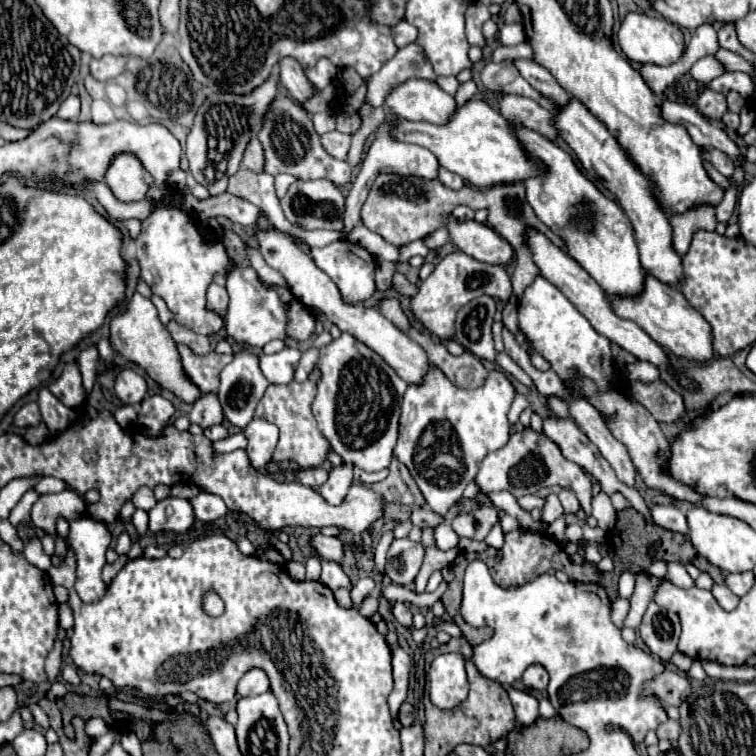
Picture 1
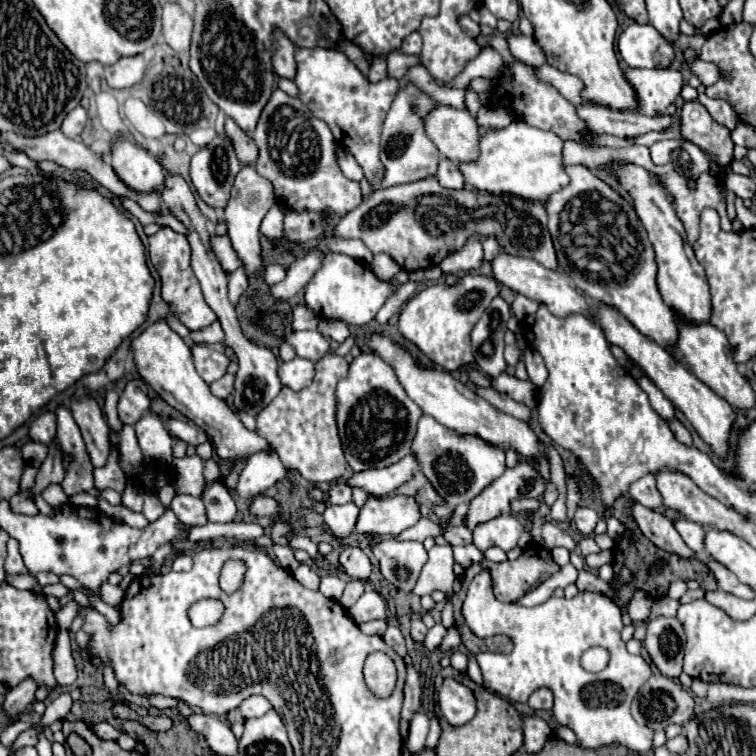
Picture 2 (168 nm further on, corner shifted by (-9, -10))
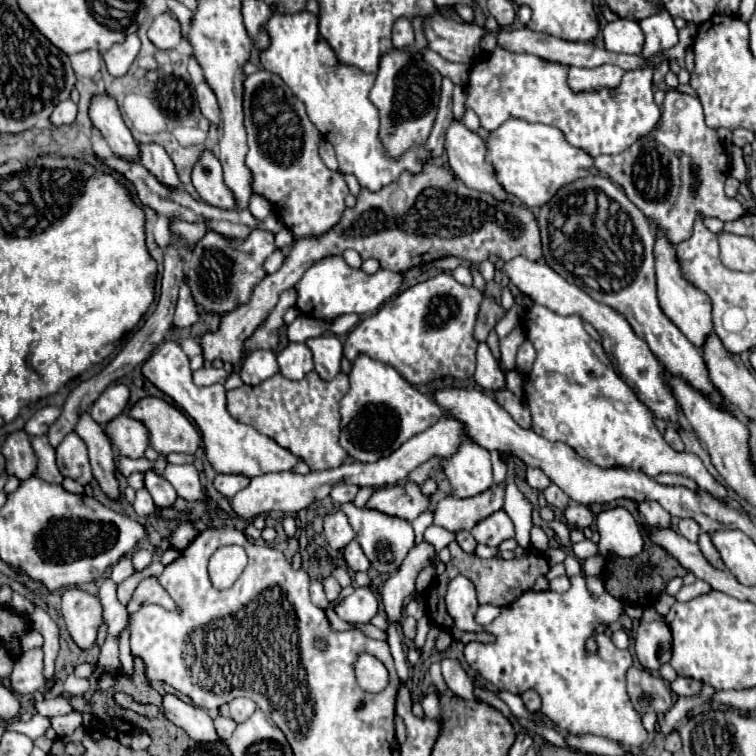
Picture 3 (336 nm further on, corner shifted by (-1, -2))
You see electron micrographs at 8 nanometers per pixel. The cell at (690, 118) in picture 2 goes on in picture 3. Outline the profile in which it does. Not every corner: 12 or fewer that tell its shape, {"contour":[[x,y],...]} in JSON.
{"contour":[[696,95],[600,173],[672,245],[696,215],[734,221],[728,155]]}

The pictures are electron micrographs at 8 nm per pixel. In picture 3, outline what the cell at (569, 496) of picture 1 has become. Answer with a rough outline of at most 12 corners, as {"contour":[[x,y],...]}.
{"contour":[[570,505],[568,527],[584,529],[594,523],[594,513],[586,505]]}

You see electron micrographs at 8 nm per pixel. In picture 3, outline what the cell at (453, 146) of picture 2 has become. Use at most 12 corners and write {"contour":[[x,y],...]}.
{"contour":[[452,121],[446,153],[454,175],[466,187],[498,201],[510,195],[486,161],[478,133]]}

